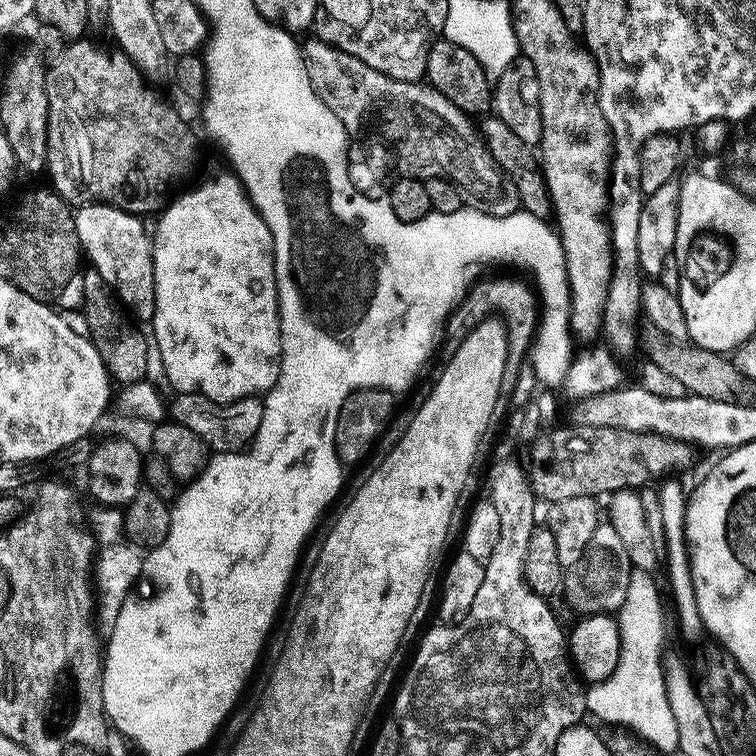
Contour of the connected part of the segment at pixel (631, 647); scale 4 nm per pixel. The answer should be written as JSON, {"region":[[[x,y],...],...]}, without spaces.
{"region":[[[633,570],[630,574],[630,586],[626,590],[626,598],[618,613],[620,626],[620,661],[610,678],[600,684],[591,685],[586,692],[586,708],[597,716],[597,721],[605,724],[618,724],[631,730],[636,736],[648,741],[663,754],[675,753],[679,746],[678,729],[675,726],[673,711],[667,702],[664,685],[663,662],[661,653],[664,645],[664,610],[660,606],[660,592],[656,589],[657,577],[651,572]]]}

